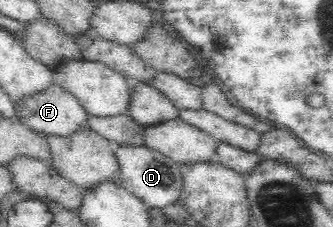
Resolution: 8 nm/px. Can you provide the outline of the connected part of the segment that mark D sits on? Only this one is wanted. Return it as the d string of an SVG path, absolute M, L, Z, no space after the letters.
M120 144L115 149L119 168L115 180L140 198L148 208L178 206L182 194L182 174L179 163L165 153L143 145Z

